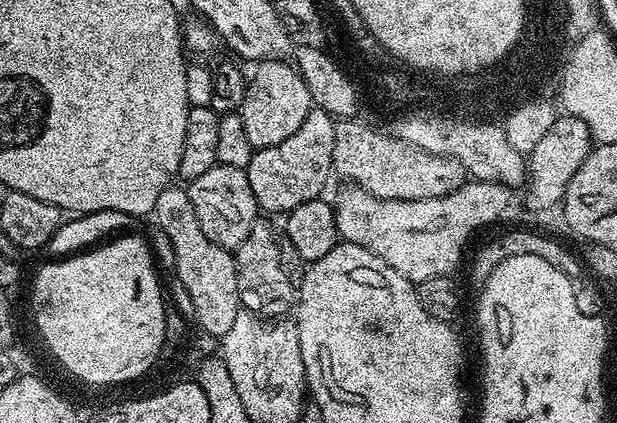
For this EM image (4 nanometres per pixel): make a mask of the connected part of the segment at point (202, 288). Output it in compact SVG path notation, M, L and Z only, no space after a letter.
M167 187L159 198L155 198L152 215L157 216L160 235L171 242L171 250L175 254L171 268L177 271L177 280L193 307L198 326L209 336L223 338L233 325L235 314L243 310L239 298L237 261L230 249L211 242L211 238L203 234L203 226L199 226L199 218L195 218L195 206L191 206L188 191L177 187Z

